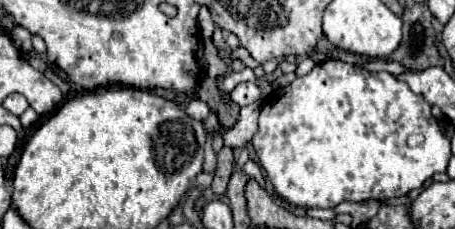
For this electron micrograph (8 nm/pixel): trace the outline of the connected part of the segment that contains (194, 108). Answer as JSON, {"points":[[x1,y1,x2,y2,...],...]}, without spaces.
{"points":[[191,100,191,102,187,104,185,112,187,112,189,116,193,116,195,120,201,120,201,122,209,116,209,108,207,108,207,104,201,102,201,100]]}

